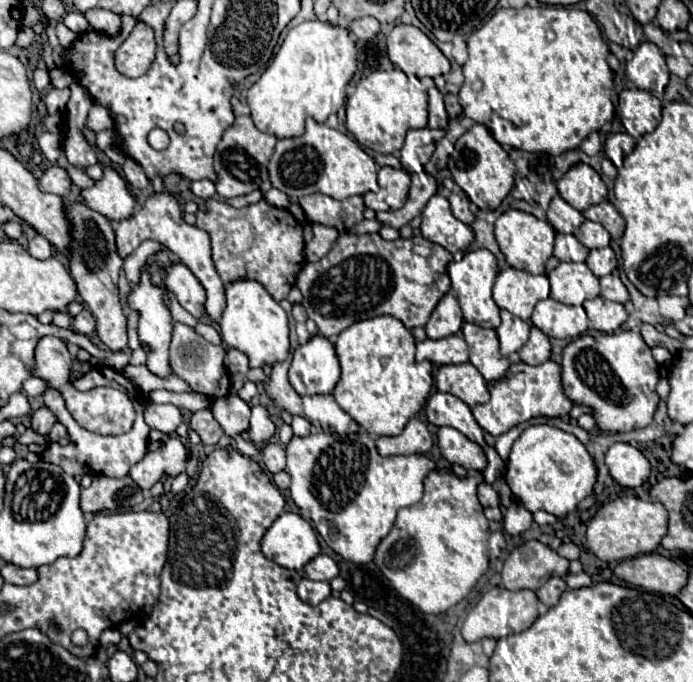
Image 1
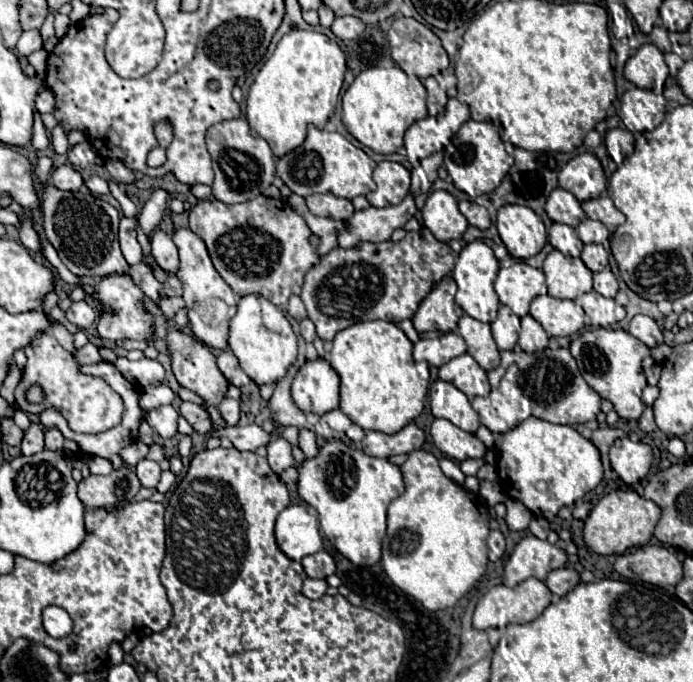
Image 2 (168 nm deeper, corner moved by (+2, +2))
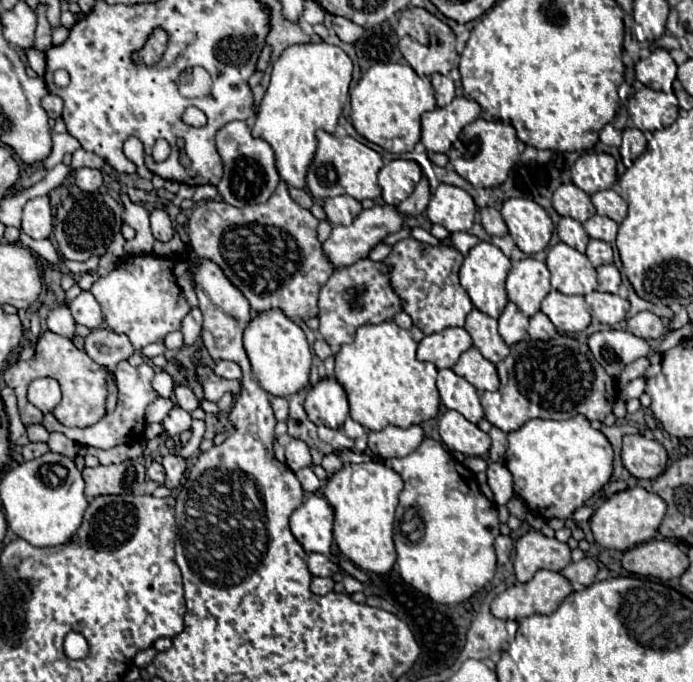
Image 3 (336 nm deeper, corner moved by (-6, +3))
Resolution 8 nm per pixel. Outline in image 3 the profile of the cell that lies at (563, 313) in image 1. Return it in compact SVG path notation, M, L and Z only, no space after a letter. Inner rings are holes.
M551 290L545 296L541 302L541 312L555 324L557 332L561 334L581 332L591 322L583 296L565 296L557 290Z

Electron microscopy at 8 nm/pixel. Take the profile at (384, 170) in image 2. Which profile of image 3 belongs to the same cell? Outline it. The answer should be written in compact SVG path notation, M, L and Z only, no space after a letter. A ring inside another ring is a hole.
M391 160L379 172L381 198L389 206L401 204L421 180L421 166L413 160Z

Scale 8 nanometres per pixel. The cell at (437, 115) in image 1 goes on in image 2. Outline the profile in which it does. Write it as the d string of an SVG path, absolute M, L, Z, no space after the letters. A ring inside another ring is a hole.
M427 77L423 83L425 83L425 89L427 89L427 93L429 93L429 97L427 97L429 115L435 117L437 113L441 113L441 111L445 109L447 95L445 95L445 91L439 87L439 83L437 83L433 77Z

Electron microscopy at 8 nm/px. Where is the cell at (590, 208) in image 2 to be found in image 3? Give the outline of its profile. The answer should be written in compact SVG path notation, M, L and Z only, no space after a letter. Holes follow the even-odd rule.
M601 190L591 196L591 202L595 204L599 216L607 216L617 224L621 224L627 216L627 204L615 190Z

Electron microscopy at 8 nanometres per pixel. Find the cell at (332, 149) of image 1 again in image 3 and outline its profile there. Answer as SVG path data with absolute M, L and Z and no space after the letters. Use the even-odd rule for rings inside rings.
M317 130L317 142L319 142L317 152L307 170L307 188L315 200L323 200L327 196L333 198L341 194L347 194L359 202L365 198L371 198L371 200L381 198L377 174L383 166L383 160L375 150L357 142L351 136L337 138L325 130Z

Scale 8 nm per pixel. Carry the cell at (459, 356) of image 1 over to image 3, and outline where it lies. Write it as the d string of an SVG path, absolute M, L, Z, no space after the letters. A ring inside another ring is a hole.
M445 328L437 334L429 334L419 342L417 358L433 362L437 368L453 368L463 352L473 346L465 328Z

